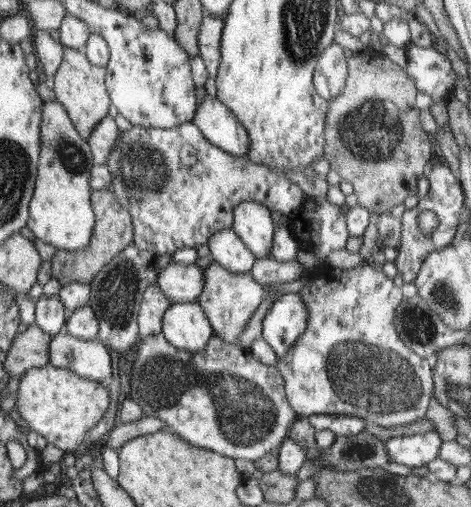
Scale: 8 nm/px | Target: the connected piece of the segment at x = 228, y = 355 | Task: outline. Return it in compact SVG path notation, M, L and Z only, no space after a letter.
M157 334L145 338L135 348L135 360L131 370L129 399L134 400L144 412L144 416L156 416L169 430L195 447L214 451L227 458L257 460L273 448L279 448L286 440L285 434L297 420L294 407L287 404L283 380L276 366L259 362L238 344L229 344L220 337L211 338L206 349L191 352L171 344L164 335Z

